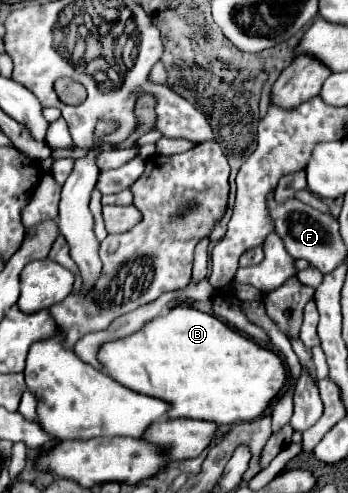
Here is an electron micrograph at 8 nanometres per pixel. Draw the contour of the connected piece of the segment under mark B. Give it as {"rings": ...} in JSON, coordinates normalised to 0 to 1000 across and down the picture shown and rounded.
{"rings":[[[500,623],[385,680],[299,696],[282,728],[322,769],[356,785],[477,809],[494,822],[489,850],[546,846],[626,862],[741,850],[833,765],[793,712],[730,696],[626,643],[552,623]]]}

